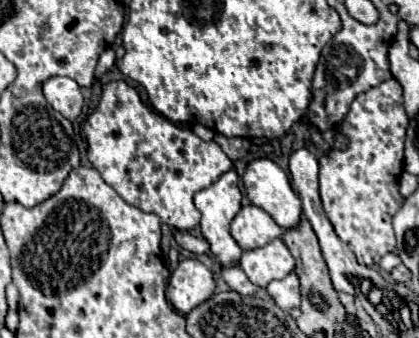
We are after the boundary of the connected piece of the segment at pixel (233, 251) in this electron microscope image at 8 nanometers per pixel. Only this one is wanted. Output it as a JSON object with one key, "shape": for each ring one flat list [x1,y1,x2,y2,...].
{"shape":[[231,169,231,171,223,173,221,179,215,181,209,189,201,189,195,195,195,207,201,213,201,235,209,243,209,253,217,261,219,267,239,265,239,259,241,259,241,253,243,253,243,249,237,245,237,241,229,233,229,225,241,209,241,191,239,191,237,181,239,181,237,173,235,173,235,169]]}

